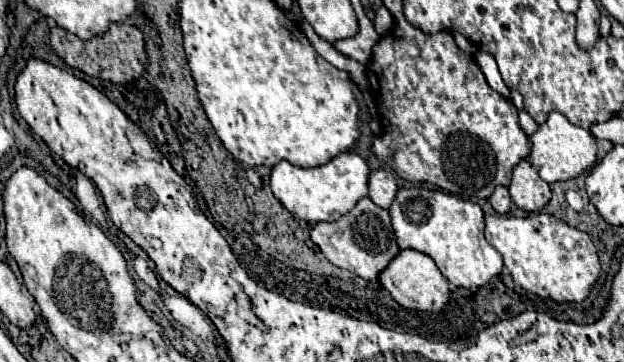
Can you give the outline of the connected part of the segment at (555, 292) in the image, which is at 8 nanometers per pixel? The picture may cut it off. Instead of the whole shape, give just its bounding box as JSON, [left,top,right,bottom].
[484,212,600,304]

